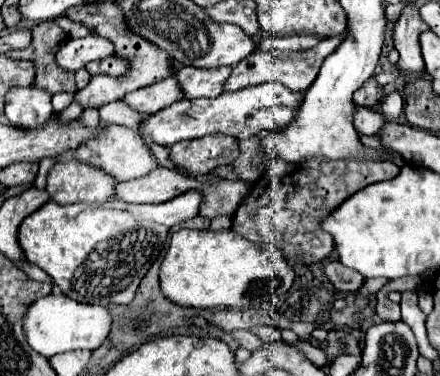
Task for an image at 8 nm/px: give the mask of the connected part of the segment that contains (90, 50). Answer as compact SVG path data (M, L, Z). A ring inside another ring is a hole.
M89 34L85 38L77 38L77 40L65 42L57 50L57 66L75 72L75 70L83 68L87 62L103 60L103 58L111 56L113 52L115 52L113 42L109 42L107 38Z

